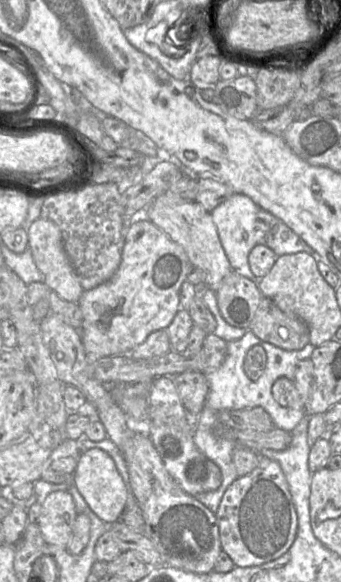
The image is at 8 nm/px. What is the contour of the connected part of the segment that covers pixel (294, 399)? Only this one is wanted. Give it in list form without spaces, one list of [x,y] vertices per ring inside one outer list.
[[[310,358],[298,362],[294,379],[281,377],[274,382],[274,400],[282,407],[304,409],[313,385],[313,370]]]

